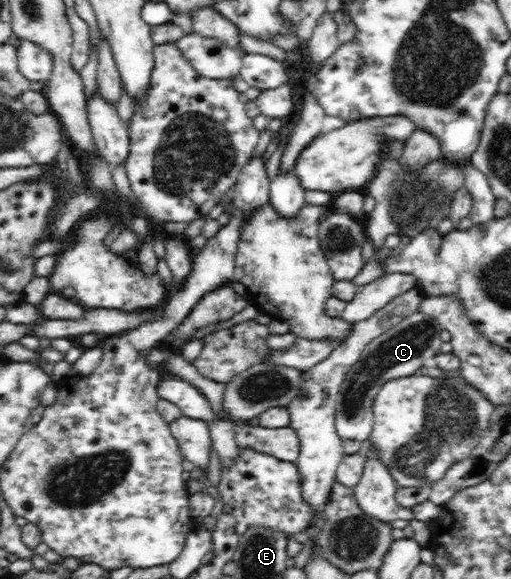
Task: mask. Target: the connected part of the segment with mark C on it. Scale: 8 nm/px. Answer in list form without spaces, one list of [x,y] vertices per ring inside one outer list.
[[[417,311],[378,335],[364,348],[359,361],[355,361],[355,365],[346,373],[335,404],[336,432],[342,441],[363,442],[369,438],[374,422],[372,405],[381,386],[389,380],[419,372],[427,359],[439,354],[444,343],[441,340],[441,331],[442,325],[435,317]]]

